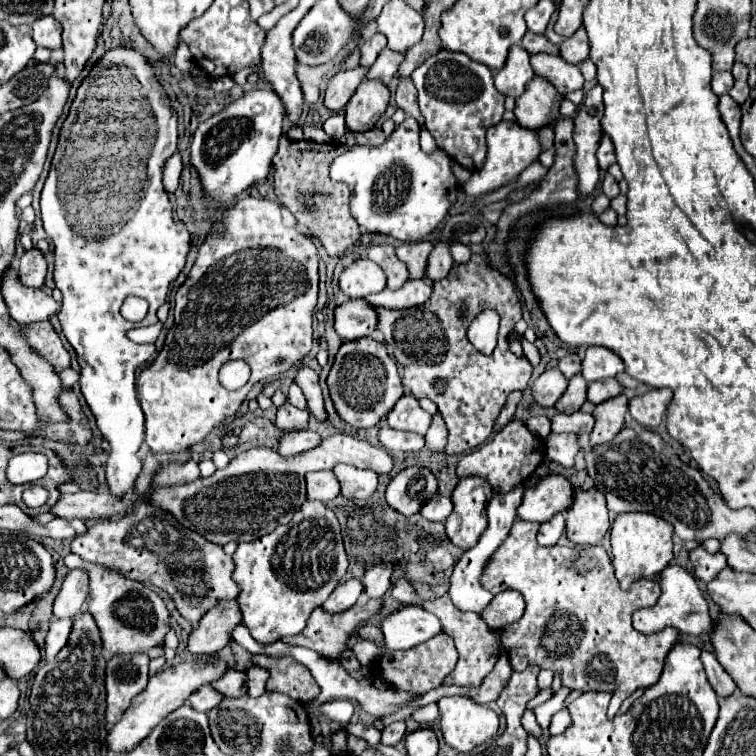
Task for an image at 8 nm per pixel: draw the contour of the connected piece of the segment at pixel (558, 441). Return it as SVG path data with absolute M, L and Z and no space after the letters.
M549 434L545 440L545 454L565 468L575 464L579 450L581 446L577 434Z

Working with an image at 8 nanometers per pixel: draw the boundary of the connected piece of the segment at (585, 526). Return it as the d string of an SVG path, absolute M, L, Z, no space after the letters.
M597 488L575 490L575 500L567 510L567 538L573 544L597 544L609 530L609 510L605 496Z

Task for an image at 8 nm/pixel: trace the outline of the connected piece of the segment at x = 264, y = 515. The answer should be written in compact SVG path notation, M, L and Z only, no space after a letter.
M335 434L329 438L323 438L319 448L313 448L311 452L303 452L303 456L293 456L293 458L285 458L281 454L277 454L271 448L251 448L247 452L237 454L229 466L225 470L217 470L215 476L211 478L199 478L191 484L181 484L175 488L161 488L155 490L149 500L151 504L157 504L159 508L171 512L179 522L183 522L185 528L191 528L195 532L199 532L203 538L207 538L209 542L215 544L227 544L231 540L235 542L251 542L257 536L265 536L269 532L273 532L279 524L283 522L291 522L293 514L301 508L301 504L305 502L305 474L311 470L329 470L335 464L351 464L355 468L371 468L377 474L389 474L393 468L393 456L377 446L371 446L369 442L357 440L349 434Z

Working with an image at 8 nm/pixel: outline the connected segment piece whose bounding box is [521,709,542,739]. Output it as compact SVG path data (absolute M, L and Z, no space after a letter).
M527 709L521 719L521 723L523 728L526 730L528 734L535 736L539 739L542 735L542 729L536 721L535 714L533 710Z

